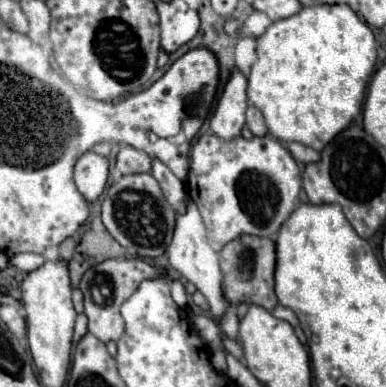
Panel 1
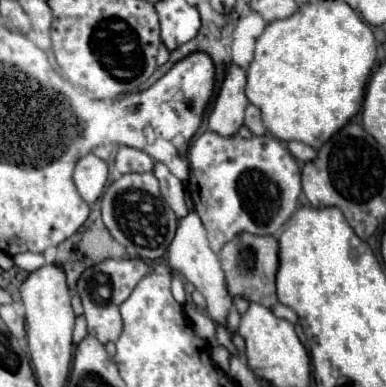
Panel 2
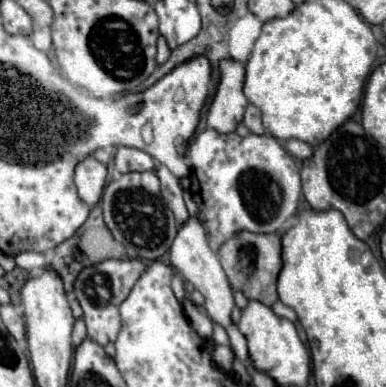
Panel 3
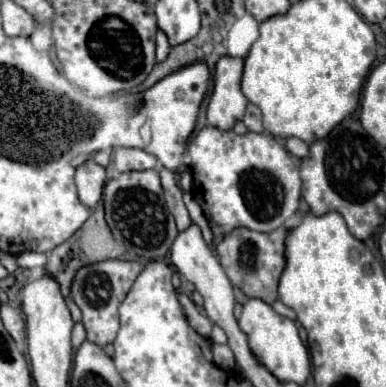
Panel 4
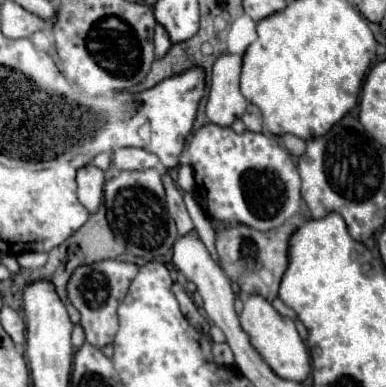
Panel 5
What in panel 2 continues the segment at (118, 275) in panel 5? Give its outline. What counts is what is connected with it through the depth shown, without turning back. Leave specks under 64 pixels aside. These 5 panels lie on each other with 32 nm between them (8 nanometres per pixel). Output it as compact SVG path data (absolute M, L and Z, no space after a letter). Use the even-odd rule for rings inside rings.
M104 260L96 266L90 266L82 272L78 284L76 284L76 292L82 300L84 306L84 316L88 322L88 334L96 336L96 340L100 340L102 344L106 342L116 342L120 332L122 332L122 318L120 318L120 304L132 294L134 286L140 282L142 276L146 276L150 272L150 266L140 260Z

